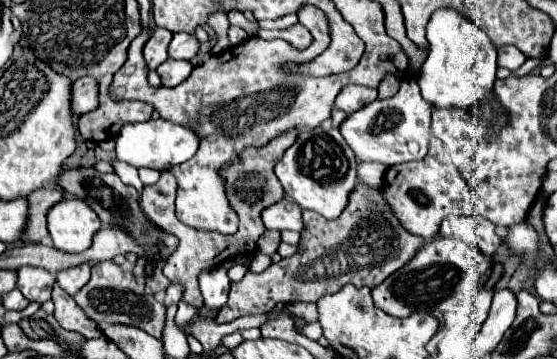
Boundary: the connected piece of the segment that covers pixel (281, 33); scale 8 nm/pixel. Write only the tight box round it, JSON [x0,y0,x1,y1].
[258,24,312,48]

